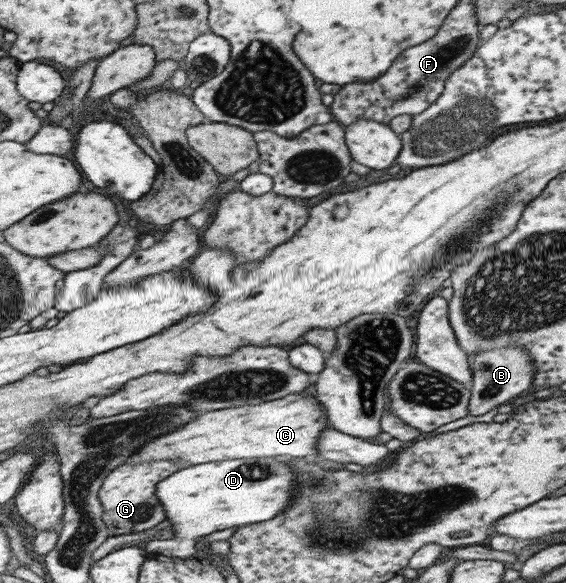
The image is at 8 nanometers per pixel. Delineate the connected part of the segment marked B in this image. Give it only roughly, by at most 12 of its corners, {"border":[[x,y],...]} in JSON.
{"border":[[523,347],[471,357],[470,415],[487,415],[532,387]]}

